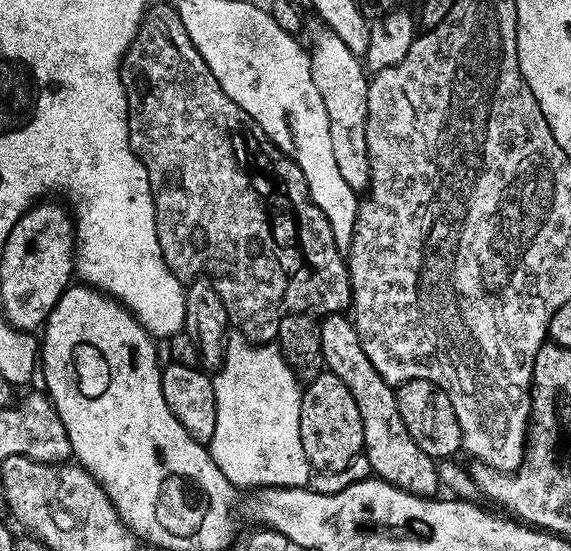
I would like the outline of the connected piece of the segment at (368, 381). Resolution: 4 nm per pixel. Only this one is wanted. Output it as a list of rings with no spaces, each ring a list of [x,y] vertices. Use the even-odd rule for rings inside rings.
[[[344,314],[327,315],[320,322],[322,336],[322,356],[327,373],[338,376],[342,384],[350,390],[358,413],[362,418],[362,436],[364,437],[363,457],[368,457],[368,466],[373,475],[384,482],[405,490],[407,494],[416,494],[420,498],[430,498],[441,489],[437,459],[426,456],[422,448],[406,432],[402,416],[398,416],[398,400],[391,383],[385,381],[362,352],[362,340],[358,340],[355,321]]]

